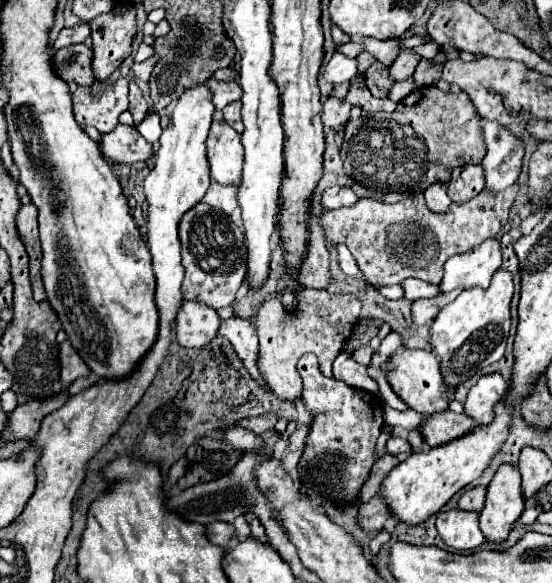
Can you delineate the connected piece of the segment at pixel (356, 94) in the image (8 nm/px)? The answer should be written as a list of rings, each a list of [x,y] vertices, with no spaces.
[[[355,77],[351,89],[349,89],[347,97],[345,97],[351,105],[359,105],[359,107],[363,107],[363,109],[369,111],[369,113],[375,113],[375,111],[393,111],[393,109],[397,107],[393,101],[375,99],[375,97],[369,93],[367,87],[359,87],[359,85],[363,85],[363,83],[361,83],[359,77]]]

